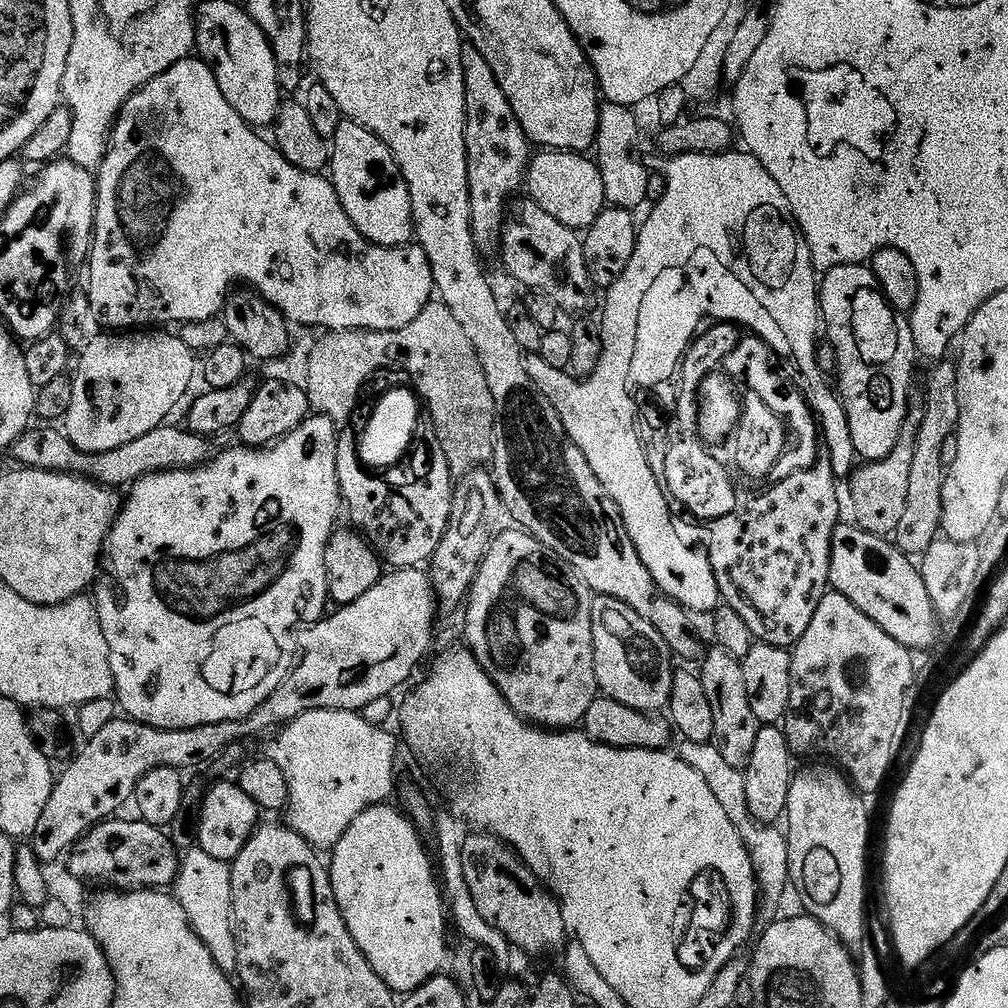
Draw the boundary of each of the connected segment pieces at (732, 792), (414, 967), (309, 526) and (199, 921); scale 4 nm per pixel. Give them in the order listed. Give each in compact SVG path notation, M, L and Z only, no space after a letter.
M684 740L681 745L678 749L680 759L685 760L694 770L698 770L702 778L706 778L706 786L710 786L714 798L718 798L722 810L726 810L726 815L730 817L730 822L734 822L734 830L738 830L742 842L748 848L748 857L756 871L756 887L763 911L764 908L768 912L774 911L779 906L784 891L789 891L790 888L790 846L787 835L781 829L779 832L779 827L760 824L753 818L750 806L746 806L746 782L743 771L729 766L715 743L703 744Z
M387 803L375 804L354 818L350 830L346 830L336 847L331 849L330 875L334 898L358 950L362 950L374 974L386 982L392 993L407 994L422 987L443 969L440 967L444 964L446 897L416 825L399 807L388 807Z
M312 414L290 435L267 448L257 450L235 446L221 456L220 453L213 455L207 464L201 464L199 468L155 472L131 485L129 492L132 493L128 501L123 501L106 541L106 560L112 563L112 572L120 583L120 592L124 597L120 604L99 605L102 634L106 634L112 677L116 683L114 696L127 719L167 732L245 720L280 688L280 683L287 678L298 659L298 636L296 640L292 631L300 624L300 611L304 608L305 625L311 626L325 615L324 607L330 604L326 550L333 532L338 528L336 519L342 516L340 478L336 475L337 439L337 425L327 416Z
M193 846L183 853L180 862L180 872L176 876L174 895L188 916L188 923L198 934L198 938L211 950L217 958L235 957L236 939L232 933L232 866L229 861L210 858L199 846Z

